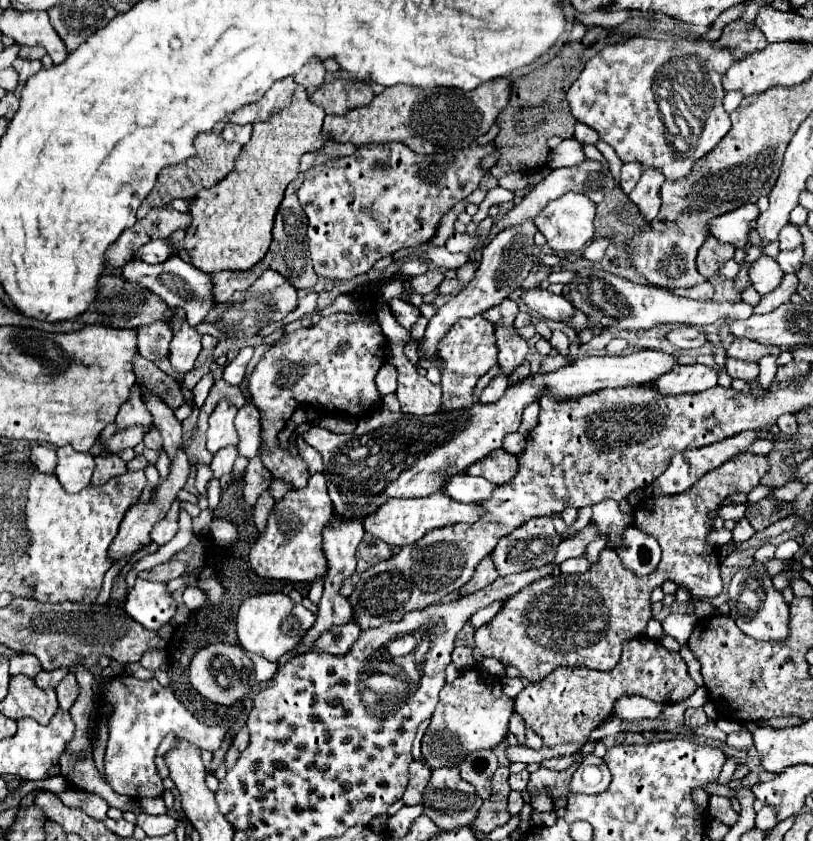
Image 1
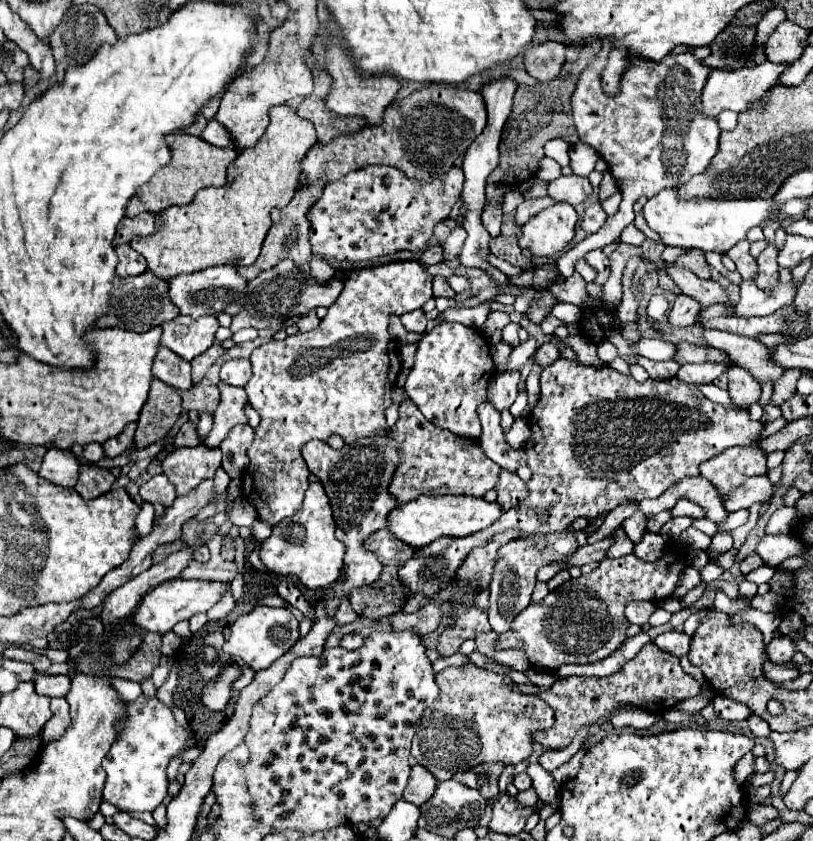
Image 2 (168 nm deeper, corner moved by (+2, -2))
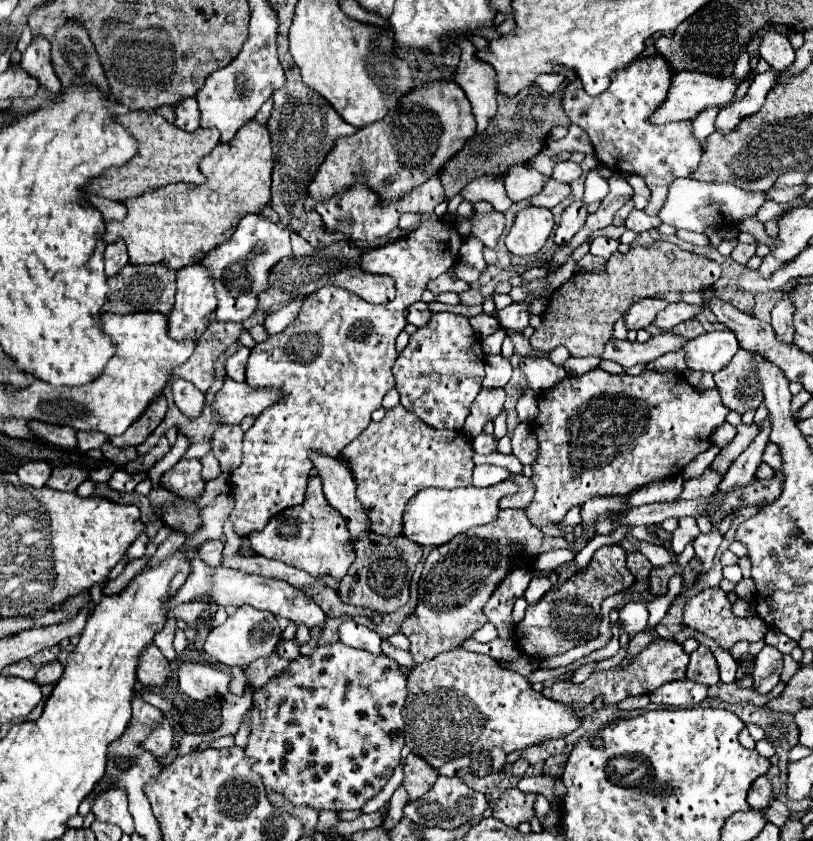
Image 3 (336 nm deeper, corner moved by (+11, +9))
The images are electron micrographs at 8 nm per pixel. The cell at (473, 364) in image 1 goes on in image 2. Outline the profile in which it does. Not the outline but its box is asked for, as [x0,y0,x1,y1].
[404,323,494,439]

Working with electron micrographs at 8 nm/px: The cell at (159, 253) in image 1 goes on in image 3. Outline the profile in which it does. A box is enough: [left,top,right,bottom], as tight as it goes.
[105,240,129,276]

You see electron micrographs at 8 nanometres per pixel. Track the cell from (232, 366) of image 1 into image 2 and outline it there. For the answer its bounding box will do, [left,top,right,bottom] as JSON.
[220,359,252,387]

